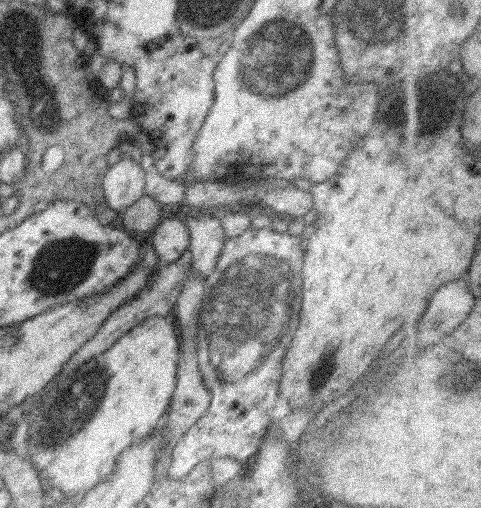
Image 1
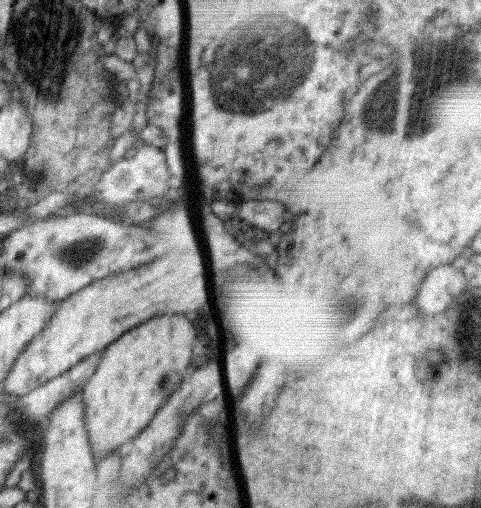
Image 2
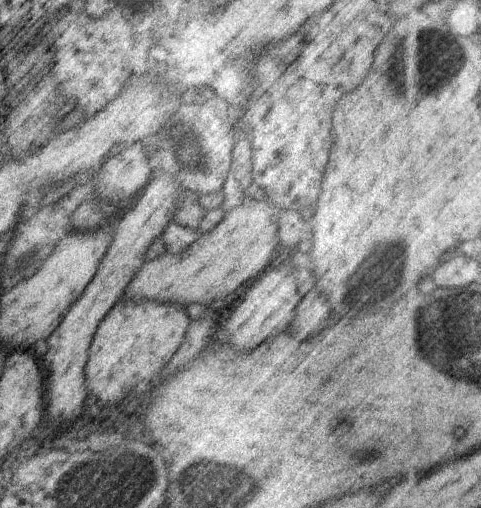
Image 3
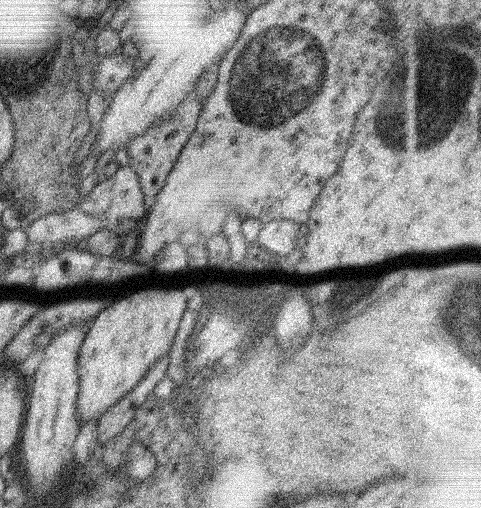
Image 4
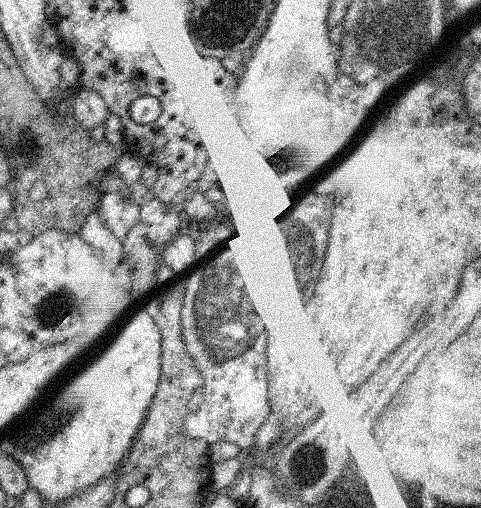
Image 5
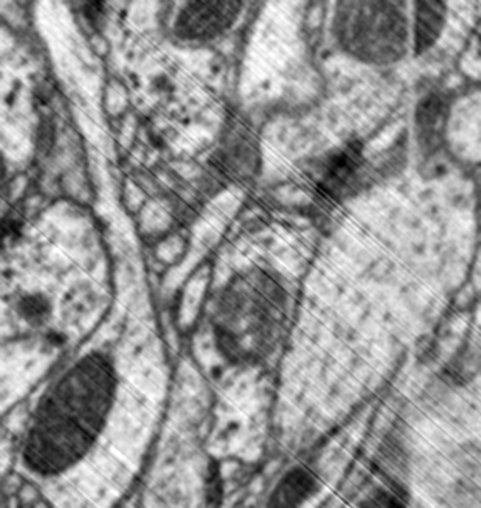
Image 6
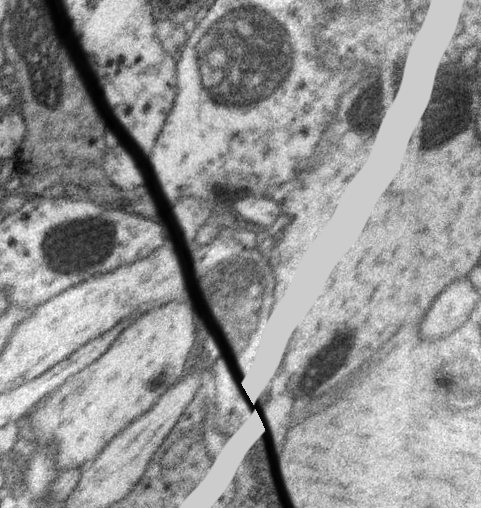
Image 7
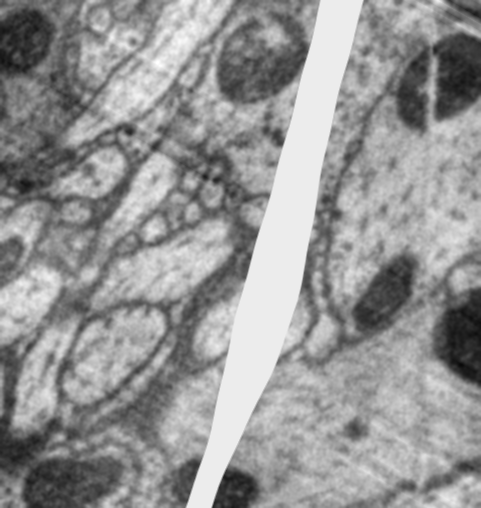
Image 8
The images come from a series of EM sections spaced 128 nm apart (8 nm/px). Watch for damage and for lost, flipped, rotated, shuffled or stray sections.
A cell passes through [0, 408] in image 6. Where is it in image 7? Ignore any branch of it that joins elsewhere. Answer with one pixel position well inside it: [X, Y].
[52, 333]

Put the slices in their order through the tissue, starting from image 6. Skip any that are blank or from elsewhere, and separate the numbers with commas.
6, 5, 1, 7, 2, 4, 8, 3

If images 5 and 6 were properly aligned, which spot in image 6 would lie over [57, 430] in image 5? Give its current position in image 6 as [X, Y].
[73, 449]

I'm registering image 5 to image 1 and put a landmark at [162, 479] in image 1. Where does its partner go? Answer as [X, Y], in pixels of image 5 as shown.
[154, 459]

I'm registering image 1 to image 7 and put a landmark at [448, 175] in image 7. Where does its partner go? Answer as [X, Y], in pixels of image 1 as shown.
[443, 166]

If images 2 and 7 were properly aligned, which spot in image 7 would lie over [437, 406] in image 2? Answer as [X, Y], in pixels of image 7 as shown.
[454, 419]

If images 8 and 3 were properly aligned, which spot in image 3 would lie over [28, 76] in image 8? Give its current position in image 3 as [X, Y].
[33, 78]

